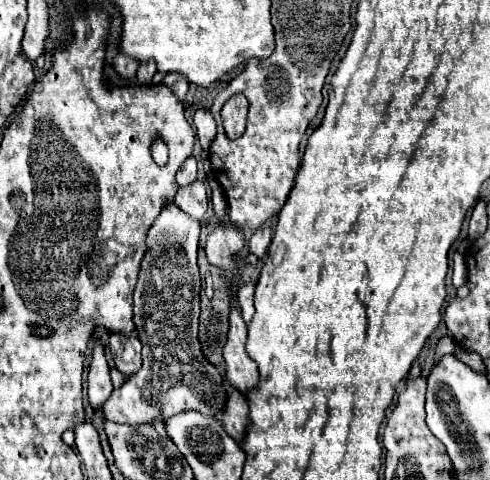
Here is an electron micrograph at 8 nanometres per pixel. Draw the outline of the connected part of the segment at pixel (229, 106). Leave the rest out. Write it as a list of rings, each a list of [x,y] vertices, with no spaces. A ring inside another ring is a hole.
[[[237,93],[233,95],[221,109],[221,117],[223,117],[223,127],[229,139],[239,139],[245,131],[245,123],[247,123],[247,109],[249,103],[245,99],[245,95]]]

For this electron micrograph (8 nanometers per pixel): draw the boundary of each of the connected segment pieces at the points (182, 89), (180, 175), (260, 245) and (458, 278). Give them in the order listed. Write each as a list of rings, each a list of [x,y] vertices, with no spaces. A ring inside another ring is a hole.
[[[167,73],[163,83],[183,101],[185,99],[185,93],[187,93],[187,87],[189,87],[189,81],[183,77],[183,75],[177,75],[177,73]]]
[[[189,157],[177,171],[177,185],[187,185],[193,183],[195,179],[197,179],[197,161],[195,157]]]
[[[265,225],[265,227],[257,229],[251,235],[251,239],[249,239],[249,251],[255,253],[257,257],[263,257],[265,251],[267,251],[267,247],[269,247],[269,243],[271,243],[271,227]]]
[[[455,253],[453,257],[453,285],[459,287],[461,283],[467,281],[467,267],[465,267],[465,259],[461,253]]]

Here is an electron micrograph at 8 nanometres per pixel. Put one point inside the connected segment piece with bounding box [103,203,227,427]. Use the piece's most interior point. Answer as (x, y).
(176, 377)

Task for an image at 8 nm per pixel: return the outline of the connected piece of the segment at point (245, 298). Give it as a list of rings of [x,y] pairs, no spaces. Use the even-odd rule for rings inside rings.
[[[247,283],[243,289],[239,289],[239,295],[237,295],[237,301],[239,301],[239,307],[243,311],[243,321],[249,325],[251,323],[251,317],[253,317],[253,293],[255,293],[255,283]]]

